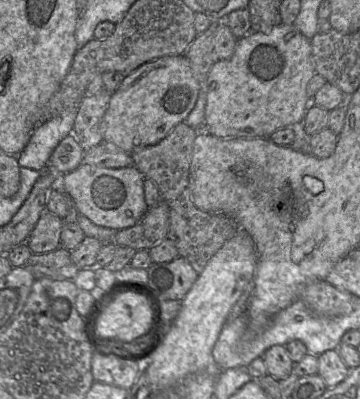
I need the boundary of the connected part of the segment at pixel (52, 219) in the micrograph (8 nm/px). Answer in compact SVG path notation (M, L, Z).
M45 210L27 239L33 254L54 251L61 246L63 219Z

